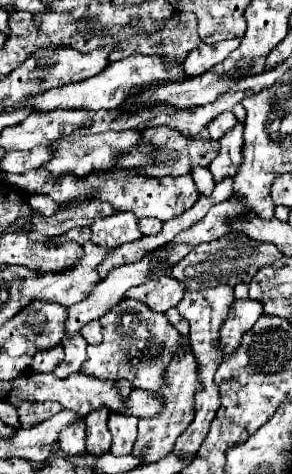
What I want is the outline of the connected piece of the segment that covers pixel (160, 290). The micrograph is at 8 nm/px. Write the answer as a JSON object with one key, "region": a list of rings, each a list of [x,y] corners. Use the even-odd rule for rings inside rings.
{"region":[[[160,275],[154,279],[148,279],[144,285],[132,287],[126,297],[134,297],[142,303],[146,303],[152,311],[166,313],[170,307],[178,305],[184,295],[184,283],[178,279],[172,279],[170,275]]]}

